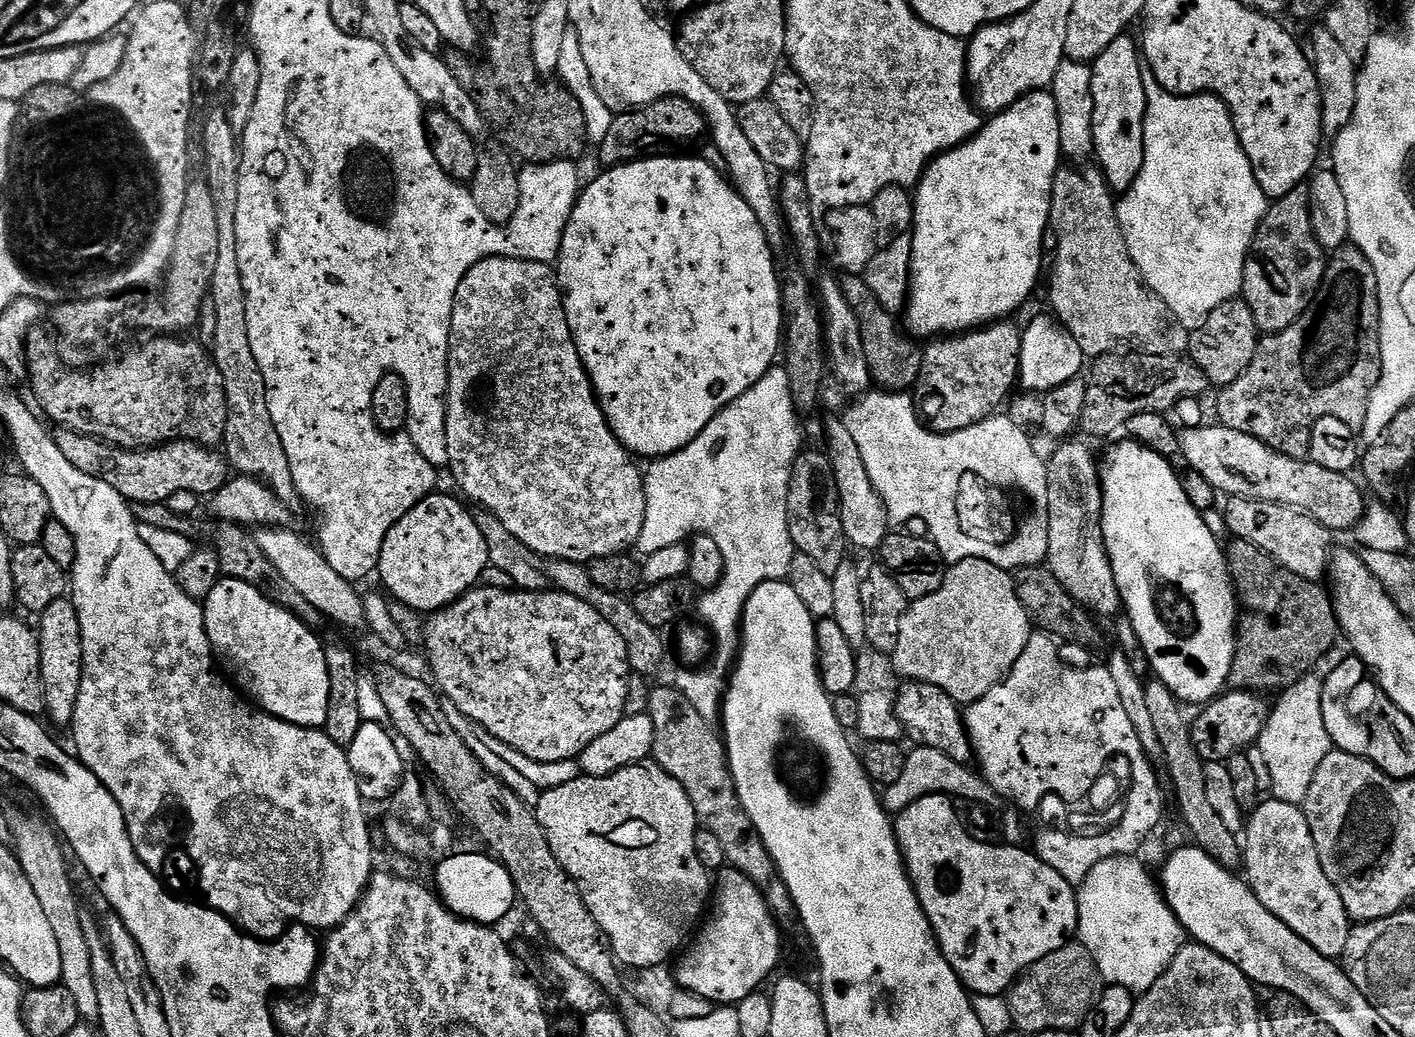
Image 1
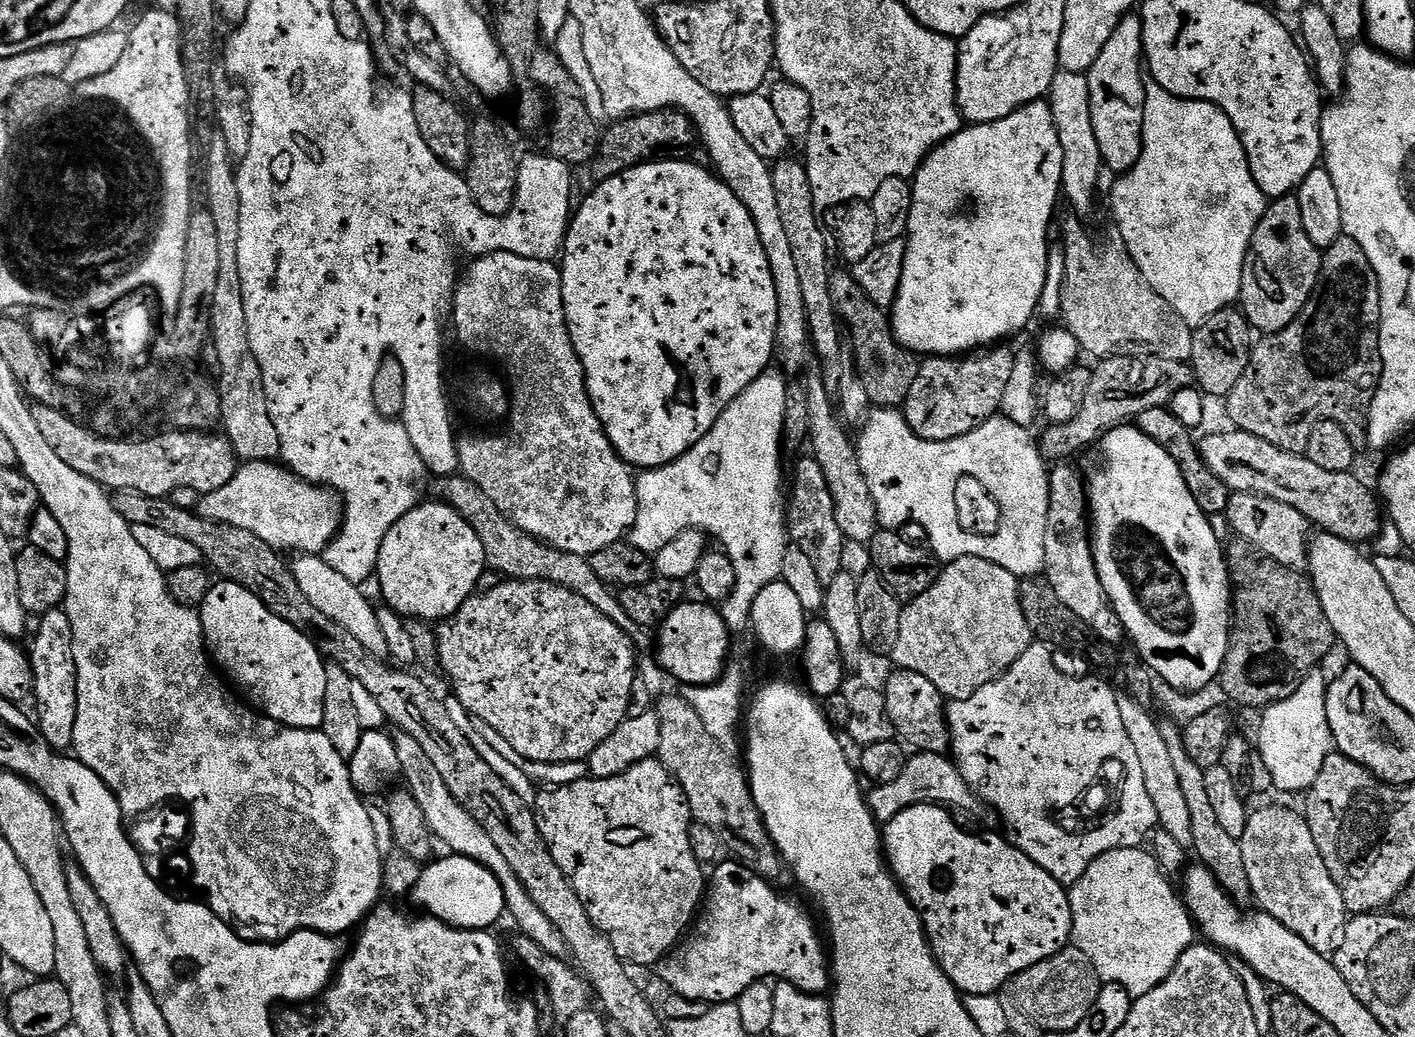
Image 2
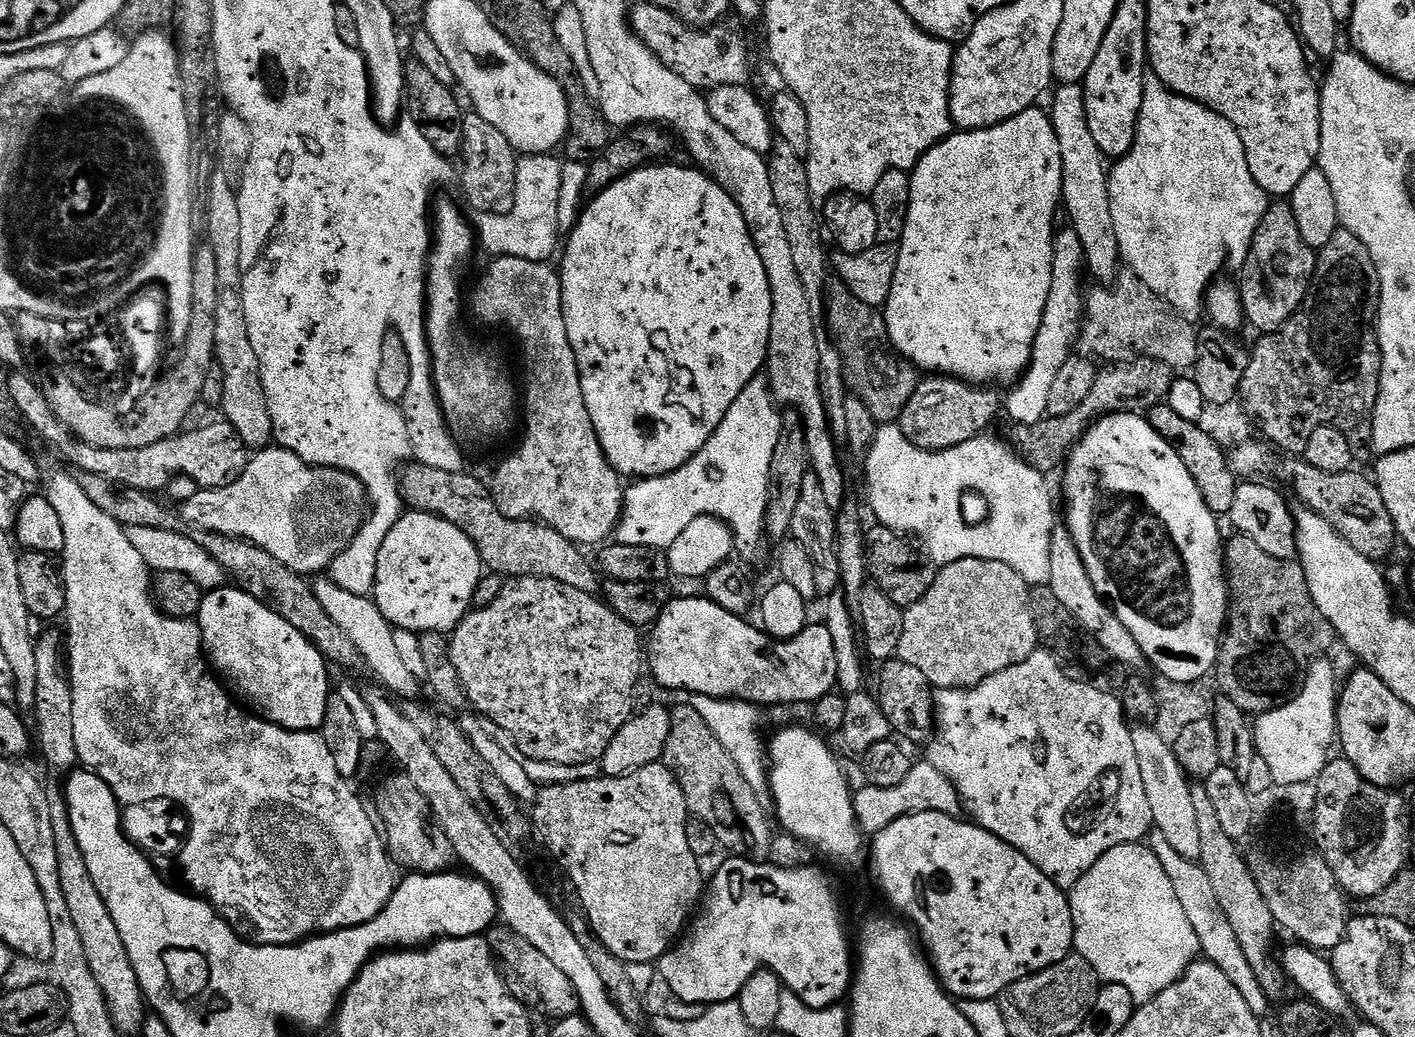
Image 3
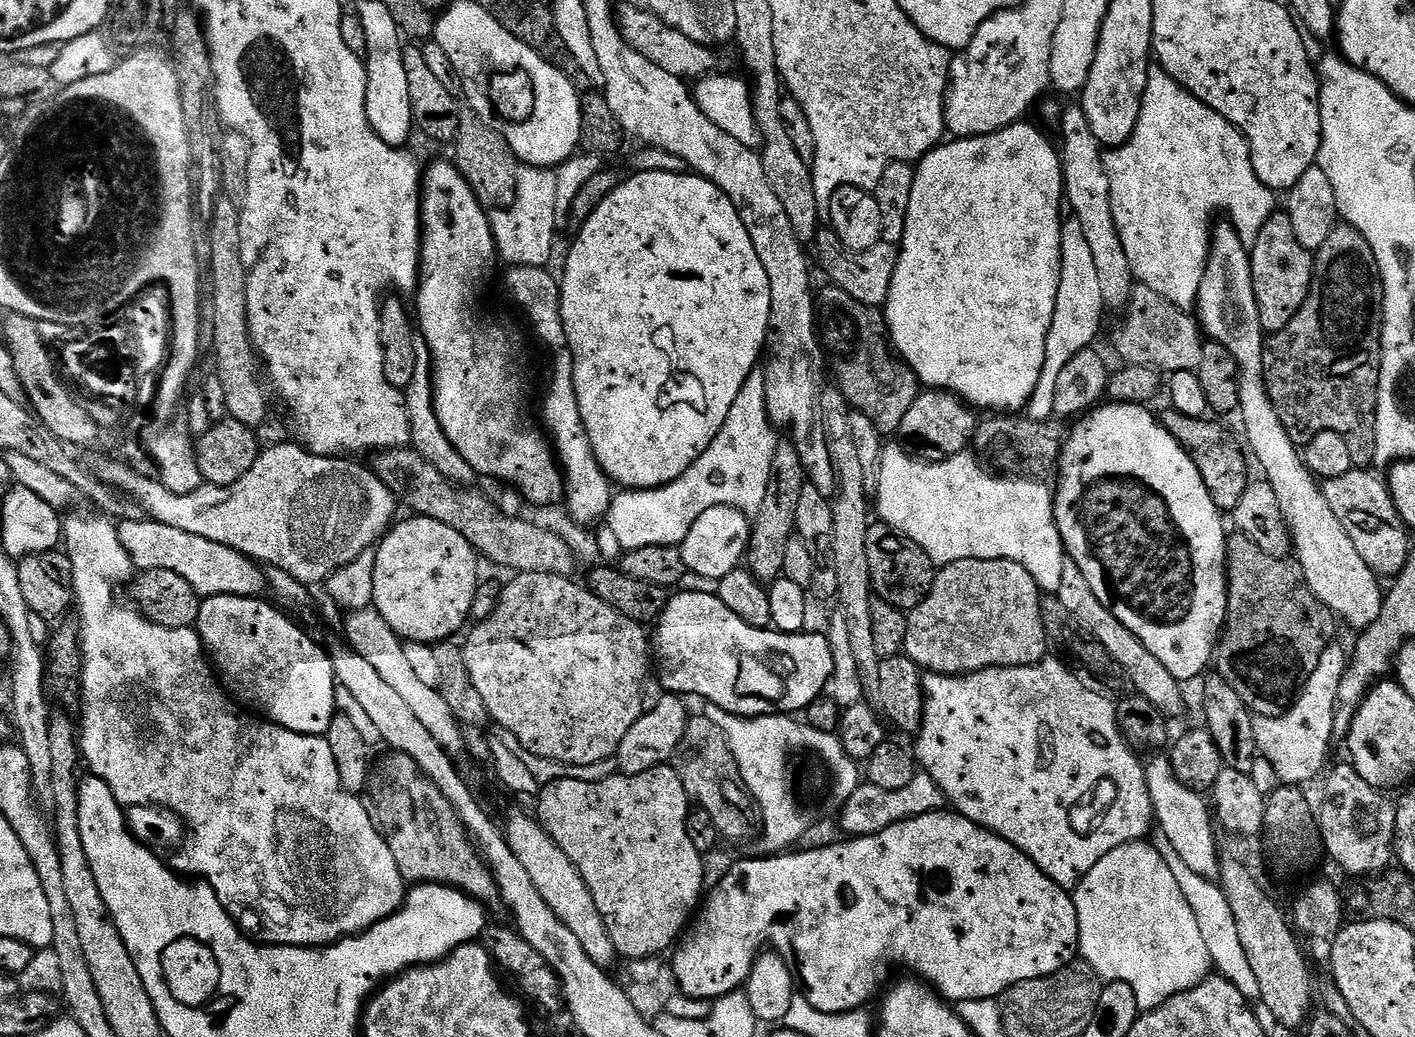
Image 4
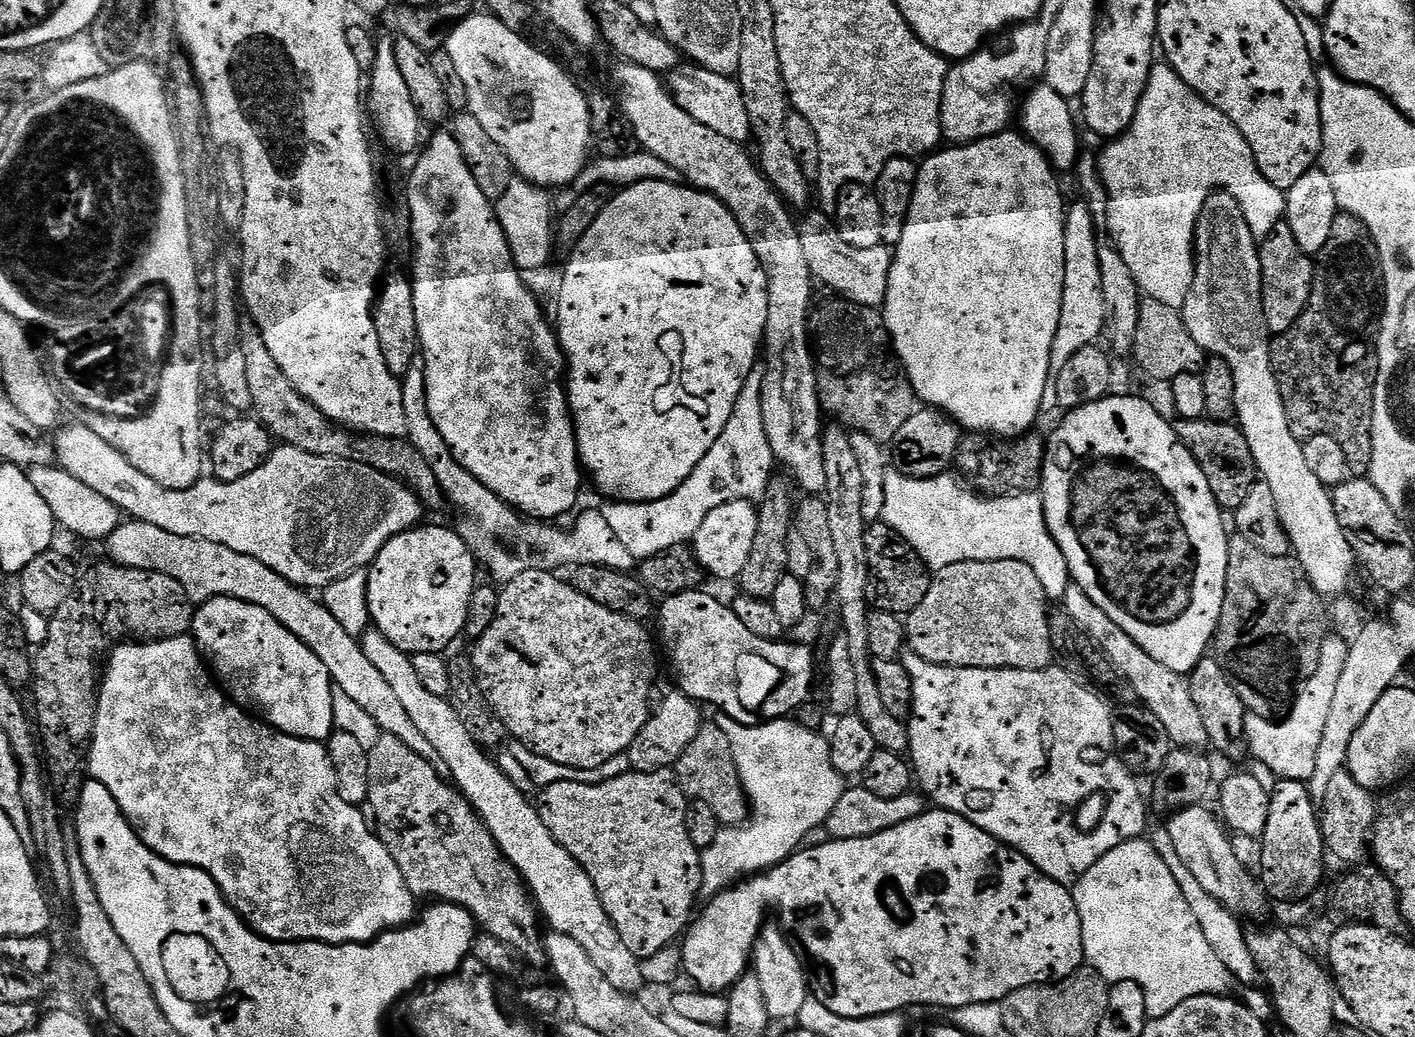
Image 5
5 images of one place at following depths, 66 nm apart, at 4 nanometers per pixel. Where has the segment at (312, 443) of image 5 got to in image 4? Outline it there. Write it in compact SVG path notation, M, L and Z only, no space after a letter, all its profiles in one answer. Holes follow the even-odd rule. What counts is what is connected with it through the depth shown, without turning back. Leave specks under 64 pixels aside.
M405 446L403 448L385 448L373 455L371 457L370 467L379 480L389 488L390 491L395 493L397 499L404 505L404 503L410 508L408 509L411 513L415 515L425 516L426 518L434 518L434 522L442 522L442 526L450 526L450 530L458 530L458 534L462 534L462 538L466 538L466 542L470 542L470 546L479 554L481 557L484 556L489 560L492 564L497 564L500 568L509 568L509 573L519 574L521 572L537 572L538 574L546 574L547 572L552 572L555 576L567 576L571 577L573 575L572 571L576 568L576 556L572 553L572 548L567 544L566 541L563 540L562 537L559 536L556 532L551 532L548 528L543 528L540 524L531 524L530 521L524 520L525 518L521 518L520 516L507 516L505 512L500 511L499 505L492 501L490 502L482 493L476 492L477 489L474 488L465 488L462 486L455 485L452 480L446 478L445 475L442 474L440 470L432 463L429 462L428 459L422 458L419 451L416 449Z

